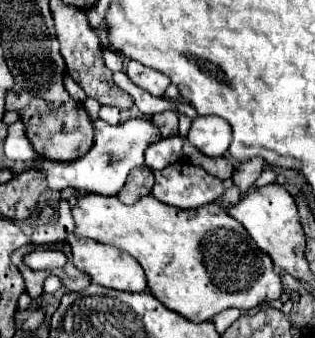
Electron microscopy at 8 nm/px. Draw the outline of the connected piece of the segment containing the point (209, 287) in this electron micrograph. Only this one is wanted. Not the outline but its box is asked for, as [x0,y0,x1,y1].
[73,194,285,322]

